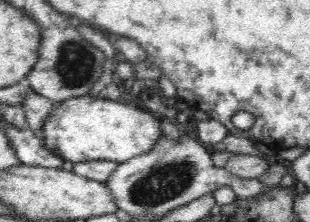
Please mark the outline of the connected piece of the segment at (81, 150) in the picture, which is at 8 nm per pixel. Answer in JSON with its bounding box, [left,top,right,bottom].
[41,94,164,164]

